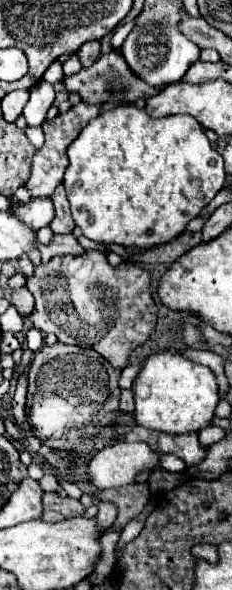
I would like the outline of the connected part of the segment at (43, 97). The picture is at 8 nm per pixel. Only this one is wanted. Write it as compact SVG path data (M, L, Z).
M40 80L32 90L30 90L30 100L24 108L24 118L28 122L28 126L40 126L46 120L46 112L54 102L54 88L52 84Z

